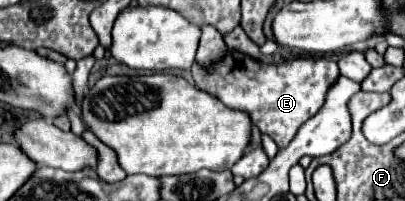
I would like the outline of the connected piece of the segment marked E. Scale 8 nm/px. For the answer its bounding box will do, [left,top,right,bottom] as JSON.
[191,51,341,147]

